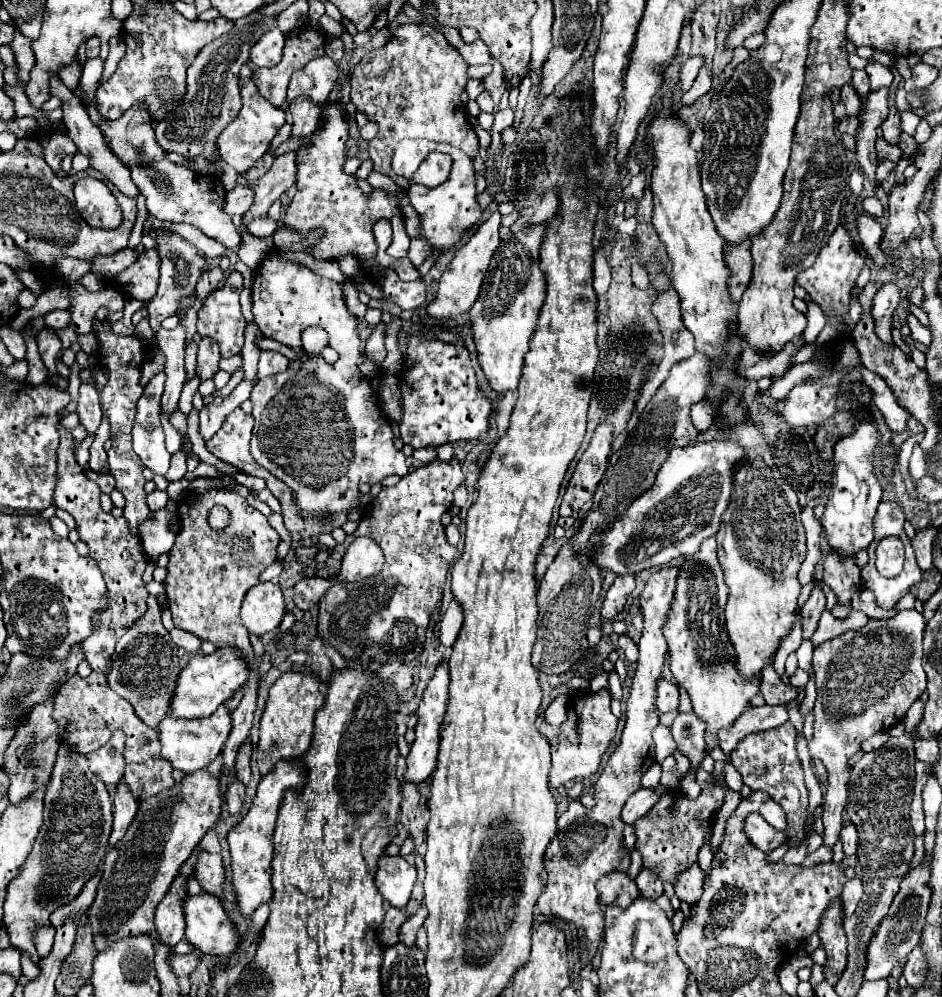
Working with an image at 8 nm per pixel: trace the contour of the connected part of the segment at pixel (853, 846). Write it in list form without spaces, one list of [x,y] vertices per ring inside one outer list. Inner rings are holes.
[[[851,822],[843,826],[843,830],[841,830],[841,842],[843,842],[845,856],[853,856],[857,852],[859,838],[857,838],[857,830],[855,830],[855,826]]]

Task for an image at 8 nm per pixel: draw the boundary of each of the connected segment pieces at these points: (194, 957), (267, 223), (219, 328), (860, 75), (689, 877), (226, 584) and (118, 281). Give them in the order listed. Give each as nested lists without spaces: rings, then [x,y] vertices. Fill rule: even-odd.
[[[191,952],[187,956],[173,956],[171,958],[171,966],[173,966],[173,972],[177,976],[189,976],[199,964],[199,954]]]
[[[267,216],[257,218],[257,220],[251,220],[251,224],[249,224],[249,232],[251,232],[253,236],[257,236],[257,238],[273,236],[275,228],[277,228],[277,222],[273,222],[273,220],[267,218]]]
[[[235,271],[227,278],[227,283],[224,287],[219,288],[217,292],[213,292],[211,298],[205,300],[203,308],[199,310],[199,320],[197,320],[197,334],[201,338],[213,338],[219,348],[221,348],[221,356],[229,358],[239,354],[241,346],[243,346],[243,330],[245,330],[245,318],[241,314],[240,294],[243,290],[243,277]]]
[[[853,70],[853,86],[861,96],[869,92],[869,78],[867,78],[865,70]]]
[[[693,862],[693,866],[689,866],[689,870],[683,870],[681,874],[677,874],[675,894],[679,900],[687,902],[689,906],[697,904],[699,896],[703,894],[703,870],[699,868],[697,862]]]
[[[211,488],[207,492],[187,490],[179,500],[179,532],[175,546],[169,550],[167,564],[167,606],[173,614],[177,628],[195,634],[199,640],[209,640],[215,646],[237,646],[249,658],[249,680],[243,686],[243,700],[233,710],[233,728],[223,748],[223,772],[219,776],[219,792],[223,804],[231,782],[235,780],[235,756],[251,730],[251,720],[257,702],[257,662],[249,644],[249,632],[245,630],[239,608],[249,588],[259,582],[261,572],[275,562],[279,534],[269,526],[267,518],[251,508],[243,496],[227,488]],[[213,506],[225,506],[229,510],[229,524],[223,530],[209,526],[209,510]]]
[[[145,250],[143,254],[139,254],[137,262],[133,262],[129,268],[125,268],[113,278],[117,290],[121,290],[129,298],[145,302],[149,302],[155,296],[157,280],[159,280],[157,250]]]

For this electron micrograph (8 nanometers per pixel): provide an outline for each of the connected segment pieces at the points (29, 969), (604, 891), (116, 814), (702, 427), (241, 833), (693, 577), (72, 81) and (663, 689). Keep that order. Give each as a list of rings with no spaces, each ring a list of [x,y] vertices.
[[[21,954],[21,968],[23,968],[23,974],[29,978],[29,980],[37,980],[39,978],[39,966],[35,966],[29,958],[29,954]]]
[[[617,870],[599,878],[597,890],[599,890],[599,900],[603,904],[617,904],[621,908],[627,908],[635,898],[641,896],[635,880],[631,880],[629,874],[619,874]]]
[[[125,780],[117,784],[117,792],[113,798],[113,834],[109,836],[109,844],[115,846],[123,836],[125,830],[129,828],[129,822],[133,822],[137,812],[137,802],[133,800]]]
[[[703,400],[691,406],[691,420],[693,420],[693,426],[695,426],[699,432],[705,432],[705,430],[713,424],[711,418],[713,418],[711,408],[709,408],[709,404],[705,404]]]
[[[293,758],[293,762],[279,762],[269,774],[265,774],[261,778],[261,784],[257,788],[257,796],[255,796],[247,816],[237,824],[237,828],[233,828],[227,834],[227,842],[229,842],[229,850],[231,850],[233,888],[237,892],[239,908],[245,916],[253,914],[255,908],[261,902],[269,900],[273,894],[273,886],[271,886],[271,858],[273,858],[271,838],[273,838],[273,828],[277,822],[277,812],[279,812],[279,806],[283,802],[285,792],[289,788],[303,788],[305,778],[307,778],[307,768],[301,760]]]
[[[709,538],[701,544],[697,554],[685,558],[681,564],[673,610],[663,626],[673,678],[679,688],[687,690],[693,712],[707,724],[707,752],[717,746],[717,730],[733,726],[733,722],[751,708],[749,698],[759,694],[761,686],[761,678],[757,678],[757,682],[745,682],[745,678],[737,674],[737,660],[733,658],[733,646],[729,646],[729,634],[725,628],[725,602],[727,584],[717,560],[715,538]]]
[[[73,62],[71,66],[61,68],[61,70],[59,70],[59,78],[61,78],[61,82],[63,82],[69,90],[75,90],[75,88],[77,88],[77,82],[79,82],[79,78],[81,78],[81,68],[79,68],[79,64]]]
[[[661,678],[661,682],[657,682],[657,702],[655,704],[659,712],[675,712],[679,706],[679,688],[673,682]]]

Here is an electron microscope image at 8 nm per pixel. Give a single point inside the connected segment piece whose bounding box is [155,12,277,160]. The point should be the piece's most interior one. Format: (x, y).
(212, 100)

